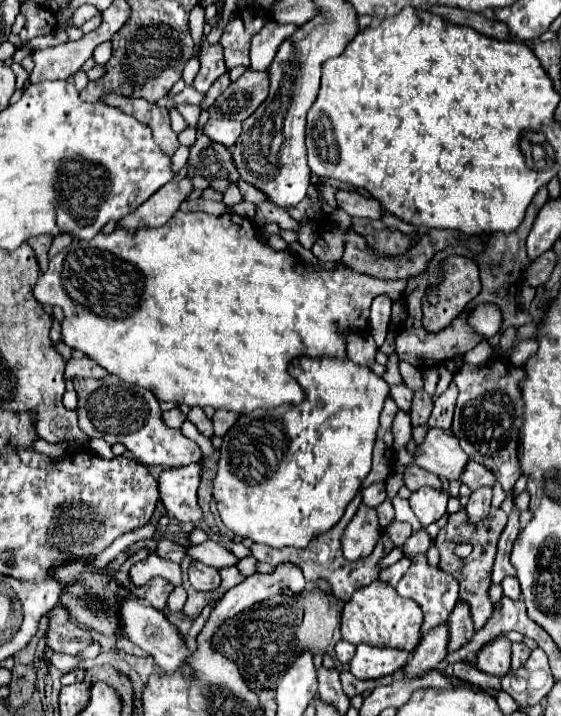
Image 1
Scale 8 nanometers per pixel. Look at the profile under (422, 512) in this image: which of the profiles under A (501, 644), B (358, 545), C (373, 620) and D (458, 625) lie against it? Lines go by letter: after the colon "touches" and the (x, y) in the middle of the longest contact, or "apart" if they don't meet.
A: apart
B: apart
C: apart
D: apart

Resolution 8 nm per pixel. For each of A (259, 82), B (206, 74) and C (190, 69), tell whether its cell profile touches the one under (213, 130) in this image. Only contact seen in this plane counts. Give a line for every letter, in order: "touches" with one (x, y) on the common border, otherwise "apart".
A: touches (226, 117)
B: apart
C: apart

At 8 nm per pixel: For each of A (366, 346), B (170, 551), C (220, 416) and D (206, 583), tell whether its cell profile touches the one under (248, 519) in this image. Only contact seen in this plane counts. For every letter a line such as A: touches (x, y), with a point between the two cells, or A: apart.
A: touches (358, 364)
B: apart
C: touches (231, 427)
D: apart

